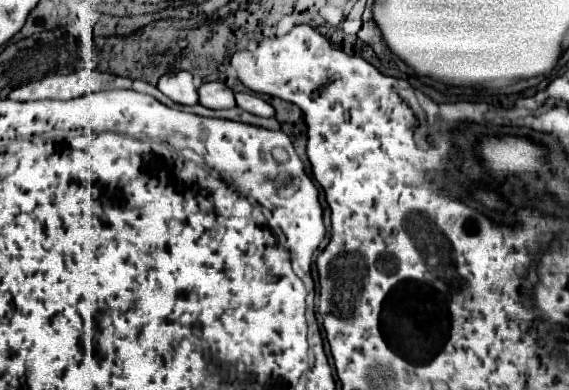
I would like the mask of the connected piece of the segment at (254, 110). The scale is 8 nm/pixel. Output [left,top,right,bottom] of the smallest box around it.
[236,92,274,118]

